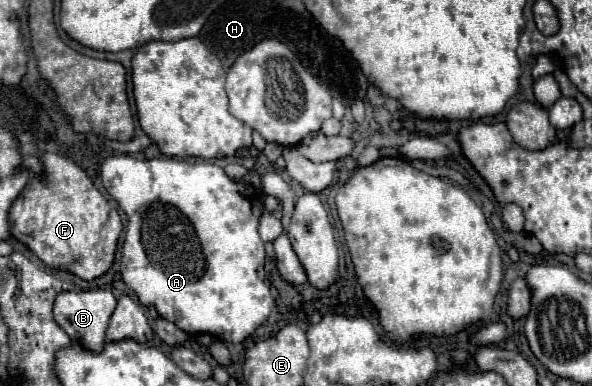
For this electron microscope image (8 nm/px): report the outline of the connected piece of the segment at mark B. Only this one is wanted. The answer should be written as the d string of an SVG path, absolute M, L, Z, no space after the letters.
M88 289L88 291L62 291L54 301L54 319L68 333L72 341L82 343L90 351L102 351L104 335L108 321L116 309L116 299L106 289Z

